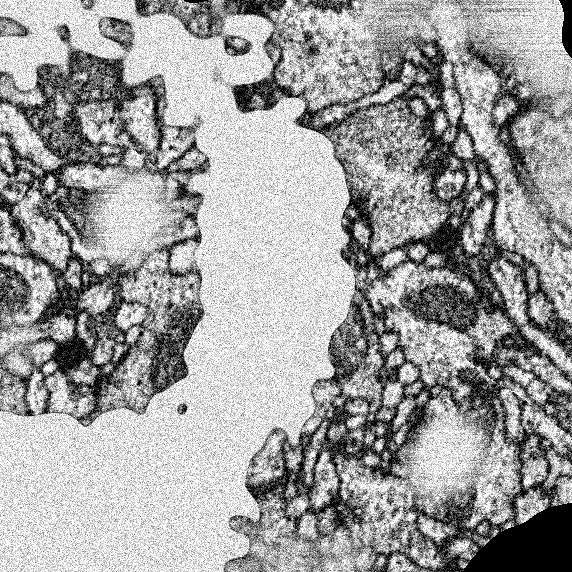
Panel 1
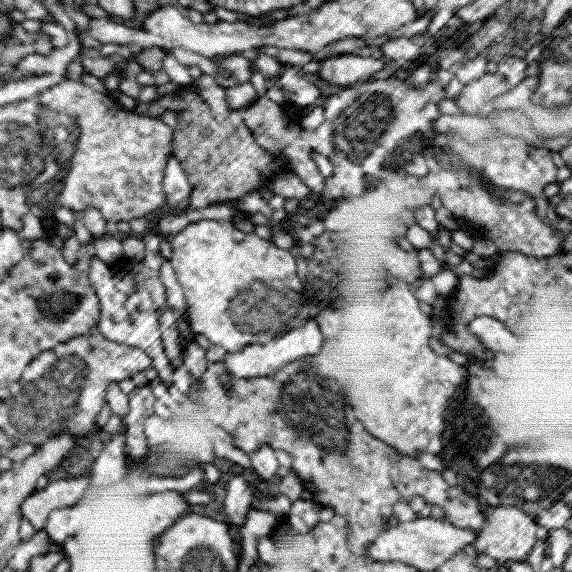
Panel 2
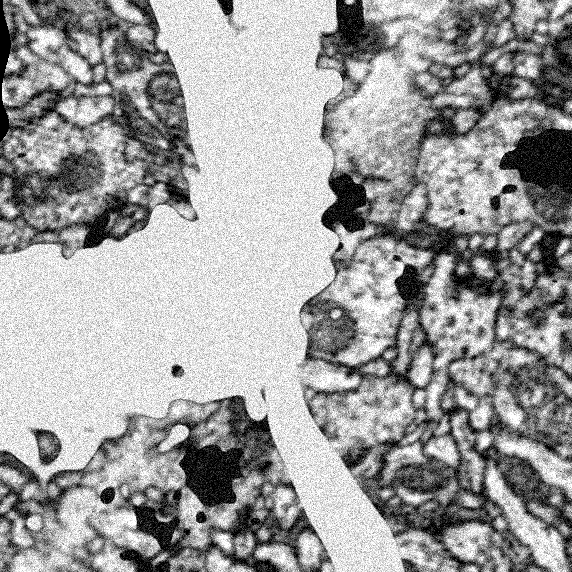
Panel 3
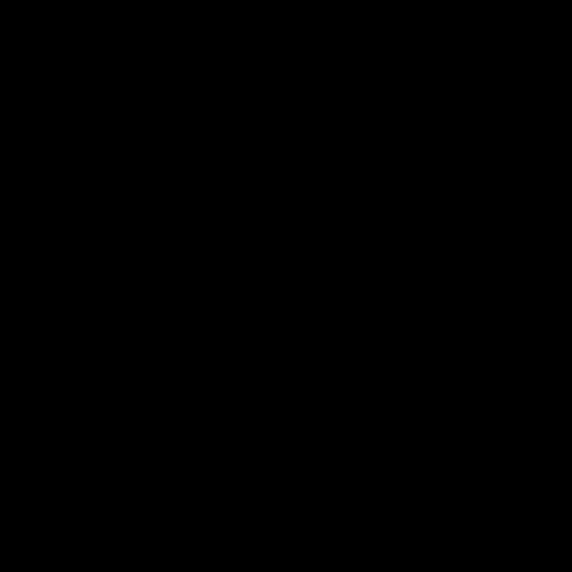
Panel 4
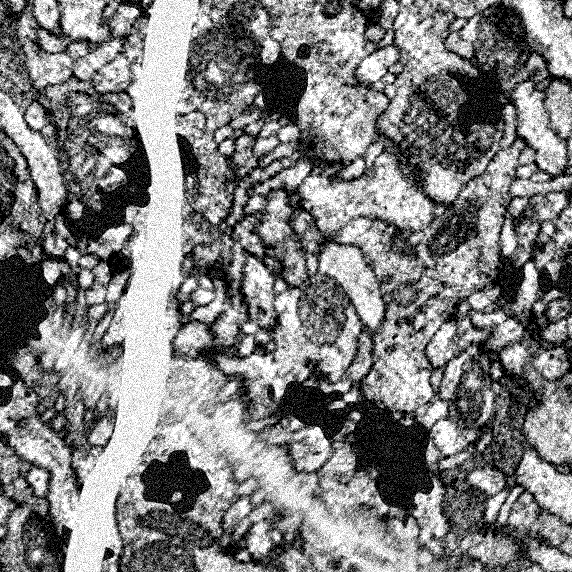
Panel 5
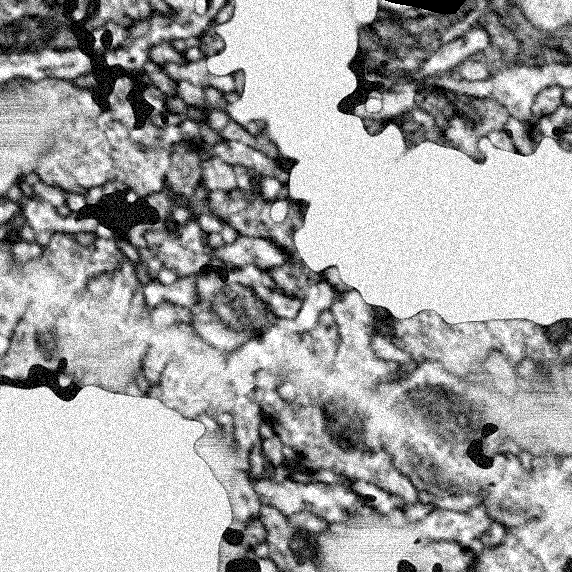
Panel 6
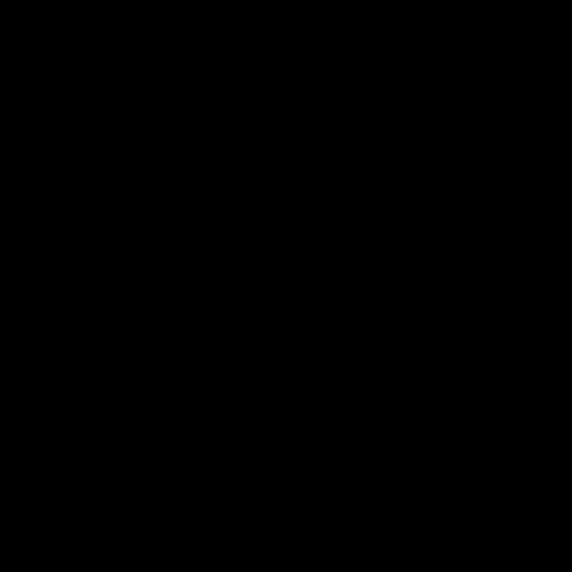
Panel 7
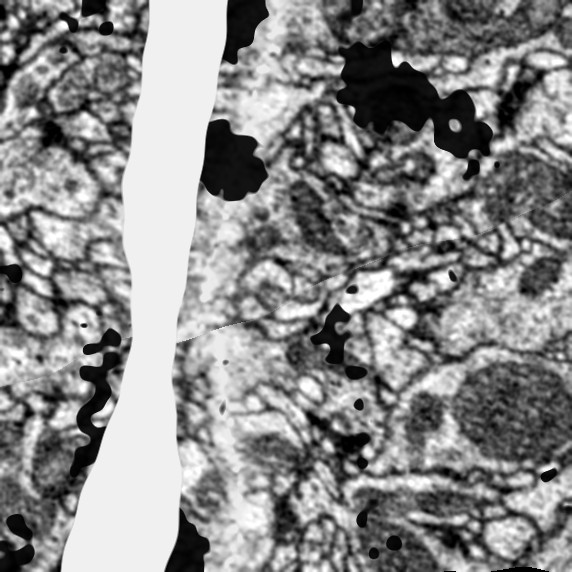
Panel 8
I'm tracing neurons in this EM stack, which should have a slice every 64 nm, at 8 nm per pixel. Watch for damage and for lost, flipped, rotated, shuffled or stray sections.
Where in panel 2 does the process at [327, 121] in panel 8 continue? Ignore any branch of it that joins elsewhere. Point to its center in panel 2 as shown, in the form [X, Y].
[344, 70]

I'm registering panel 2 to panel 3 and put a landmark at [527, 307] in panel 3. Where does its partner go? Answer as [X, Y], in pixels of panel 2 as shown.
[73, 292]

